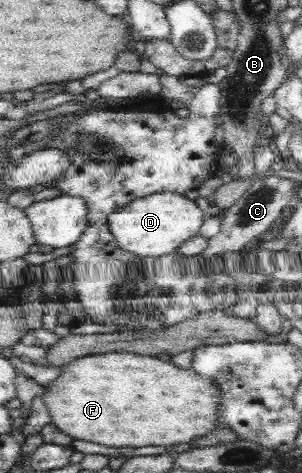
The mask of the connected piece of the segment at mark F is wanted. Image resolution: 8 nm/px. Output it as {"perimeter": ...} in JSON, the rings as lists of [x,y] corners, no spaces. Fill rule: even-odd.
{"perimeter":[[[130,352],[86,355],[64,365],[58,376],[43,386],[40,399],[48,411],[51,424],[76,440],[92,440],[92,444],[108,448],[170,446],[188,442],[218,427],[218,422],[215,422],[215,409],[219,409],[223,392],[214,379],[204,378],[191,368],[174,368],[170,362]]]}

